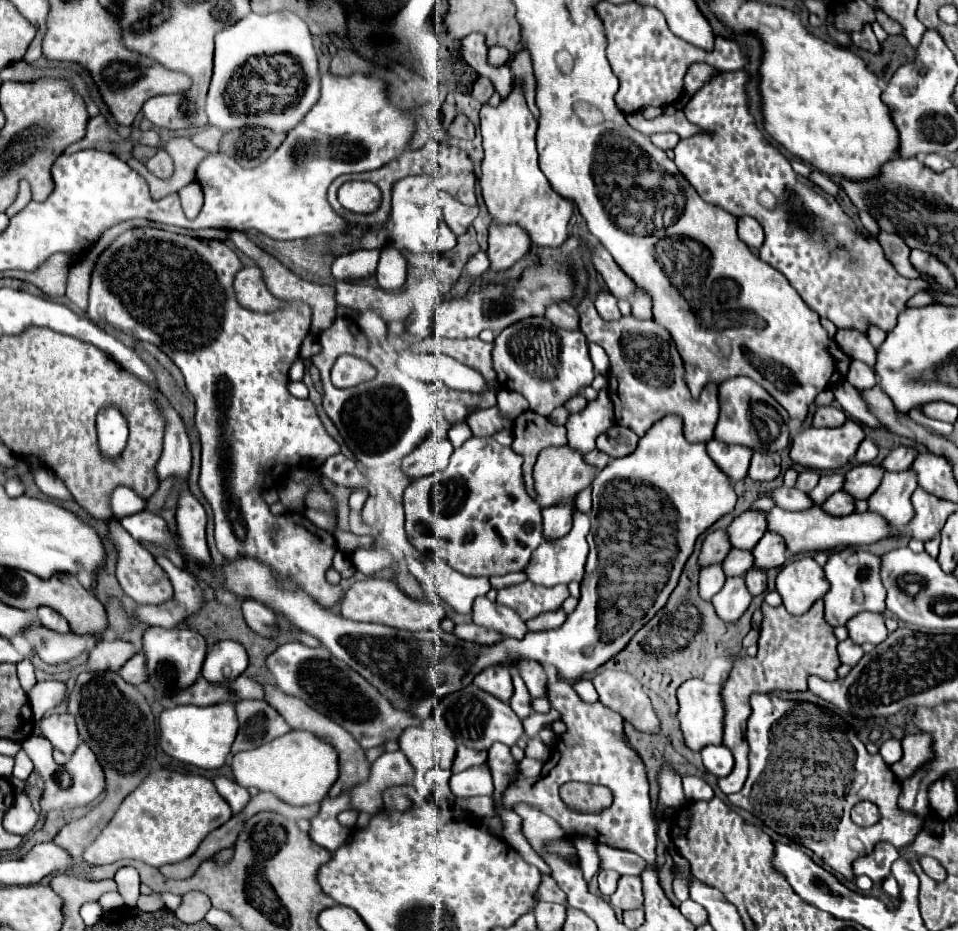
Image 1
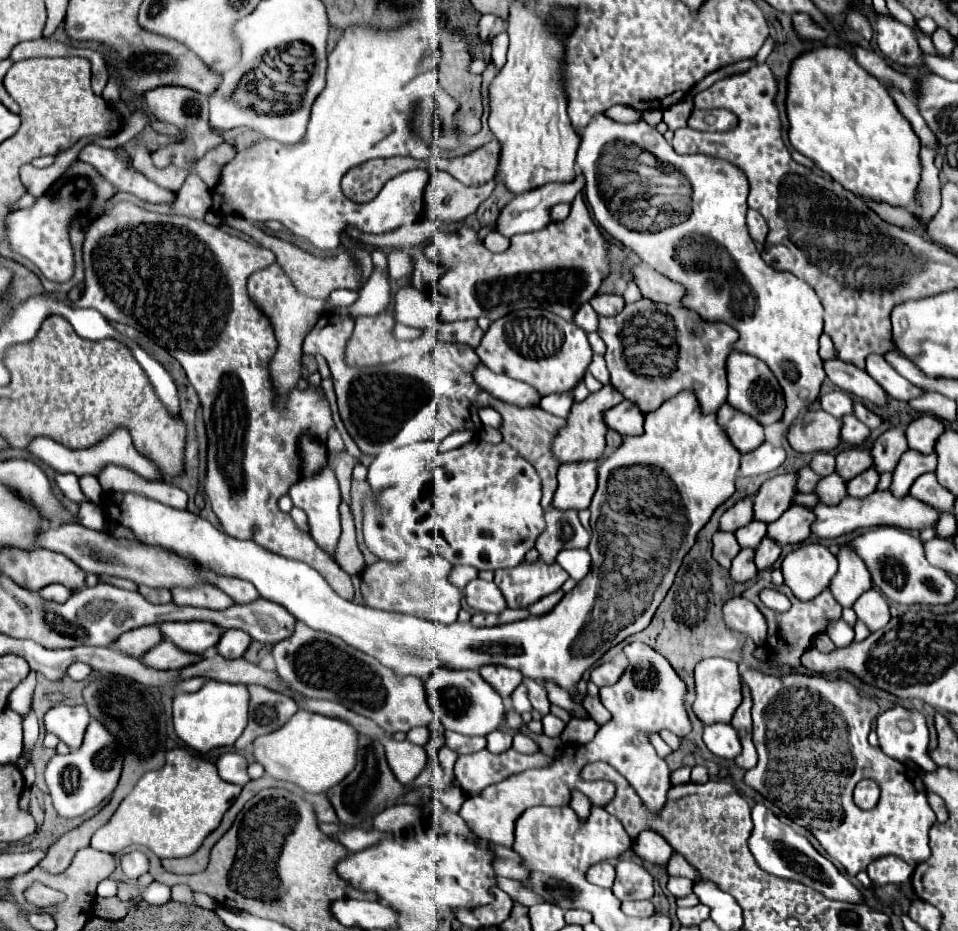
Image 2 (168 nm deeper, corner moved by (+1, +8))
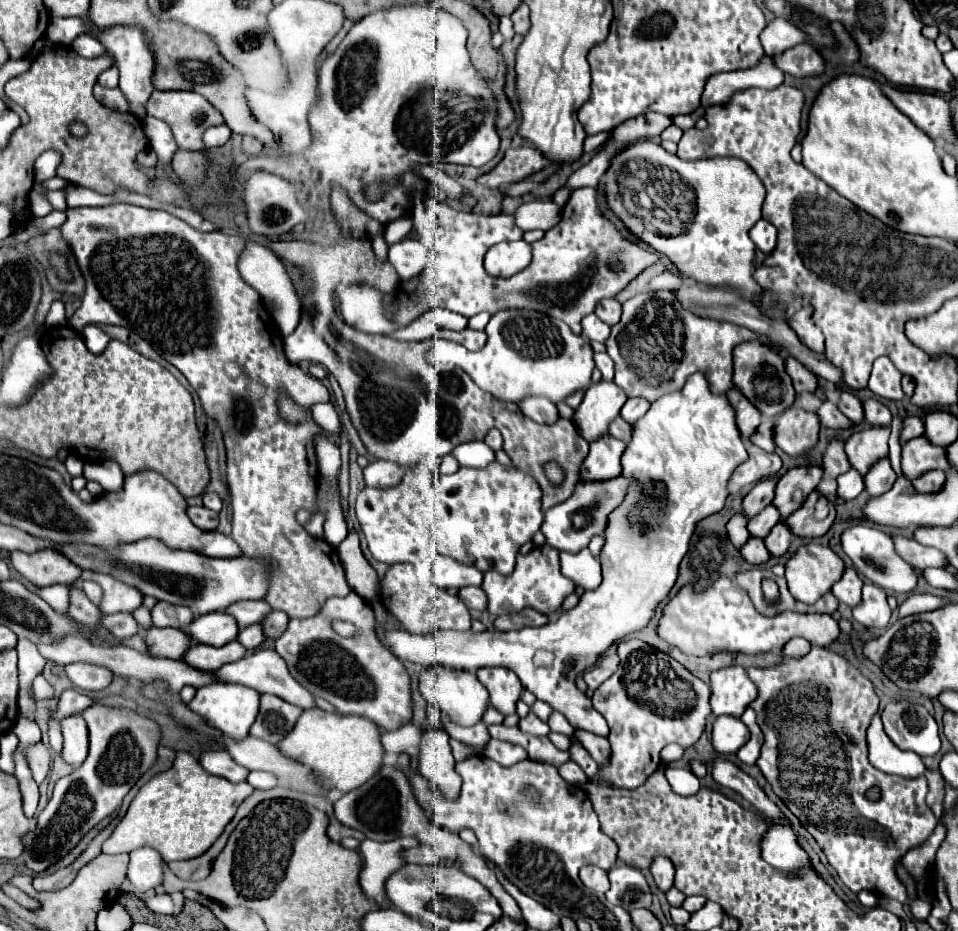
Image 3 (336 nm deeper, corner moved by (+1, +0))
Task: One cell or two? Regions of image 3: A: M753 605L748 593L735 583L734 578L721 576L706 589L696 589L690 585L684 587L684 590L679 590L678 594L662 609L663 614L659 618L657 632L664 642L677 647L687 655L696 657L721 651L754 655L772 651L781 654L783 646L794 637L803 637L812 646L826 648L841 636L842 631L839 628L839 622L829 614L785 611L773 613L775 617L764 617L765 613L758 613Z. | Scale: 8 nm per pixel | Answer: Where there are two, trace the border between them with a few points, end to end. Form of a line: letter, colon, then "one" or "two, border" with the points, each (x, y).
A: one

